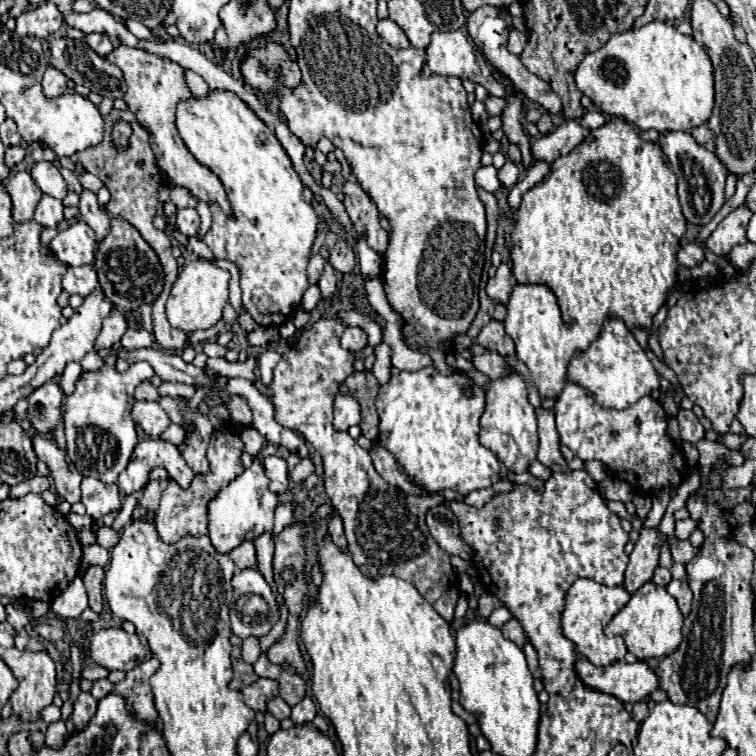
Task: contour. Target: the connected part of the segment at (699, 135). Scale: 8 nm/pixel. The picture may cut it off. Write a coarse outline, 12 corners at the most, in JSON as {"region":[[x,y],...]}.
{"region":[[707,124],[693,128],[695,140],[715,152],[715,134]]}

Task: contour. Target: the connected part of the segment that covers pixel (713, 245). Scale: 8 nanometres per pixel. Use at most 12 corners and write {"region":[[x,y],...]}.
{"region":[[741,204],[705,240],[713,254],[745,244],[751,210]]}

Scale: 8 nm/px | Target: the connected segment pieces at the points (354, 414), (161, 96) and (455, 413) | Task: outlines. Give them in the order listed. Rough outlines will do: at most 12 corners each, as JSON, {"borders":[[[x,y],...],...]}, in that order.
{"borders":[[[355,394],[335,396],[335,428],[359,424],[361,410]],[[119,44],[123,100],[151,136],[169,186],[231,204],[221,180],[195,160],[175,126],[193,94],[185,68]],[[399,372],[379,442],[427,492],[497,482],[467,374]]]}

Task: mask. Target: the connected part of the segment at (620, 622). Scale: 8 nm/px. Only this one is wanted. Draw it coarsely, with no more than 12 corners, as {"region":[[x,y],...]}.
{"region":[[647,582],[605,626],[637,660],[681,644],[683,614]]}

